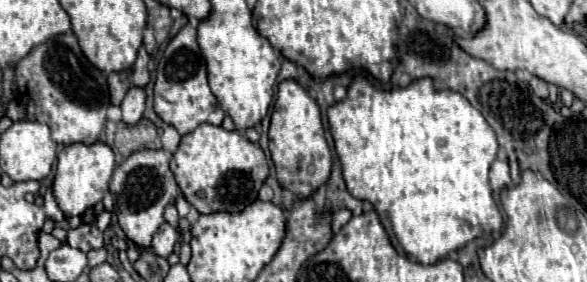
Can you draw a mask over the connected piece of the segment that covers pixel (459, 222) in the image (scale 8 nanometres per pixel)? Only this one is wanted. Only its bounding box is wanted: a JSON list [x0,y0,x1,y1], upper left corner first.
[328,75,502,265]

